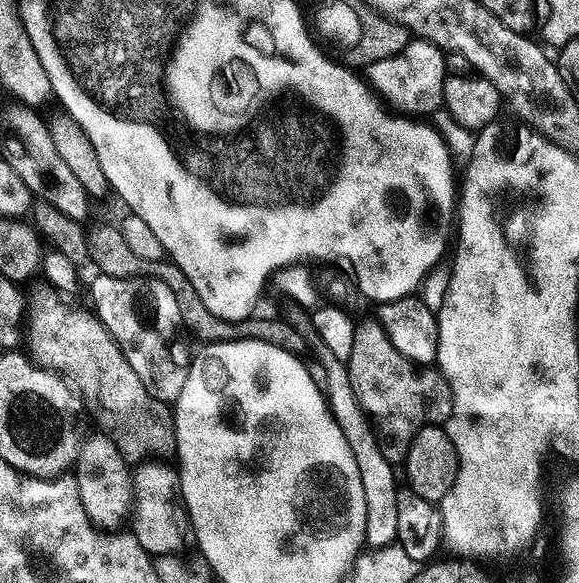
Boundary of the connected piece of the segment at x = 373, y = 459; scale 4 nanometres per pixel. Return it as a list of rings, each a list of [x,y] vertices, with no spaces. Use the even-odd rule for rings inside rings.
[[[318,343],[315,348],[316,361],[327,370],[327,388],[324,393],[333,412],[335,422],[339,422],[339,430],[343,430],[343,438],[347,438],[347,446],[351,446],[351,455],[355,458],[355,466],[359,468],[359,479],[363,482],[363,499],[367,502],[367,524],[365,526],[365,543],[370,549],[384,550],[396,541],[399,530],[397,507],[397,490],[399,481],[395,466],[383,458],[379,450],[377,436],[373,433],[373,425],[369,417],[359,406],[355,398],[355,390],[349,381],[349,370],[346,361],[335,358],[327,346]]]

